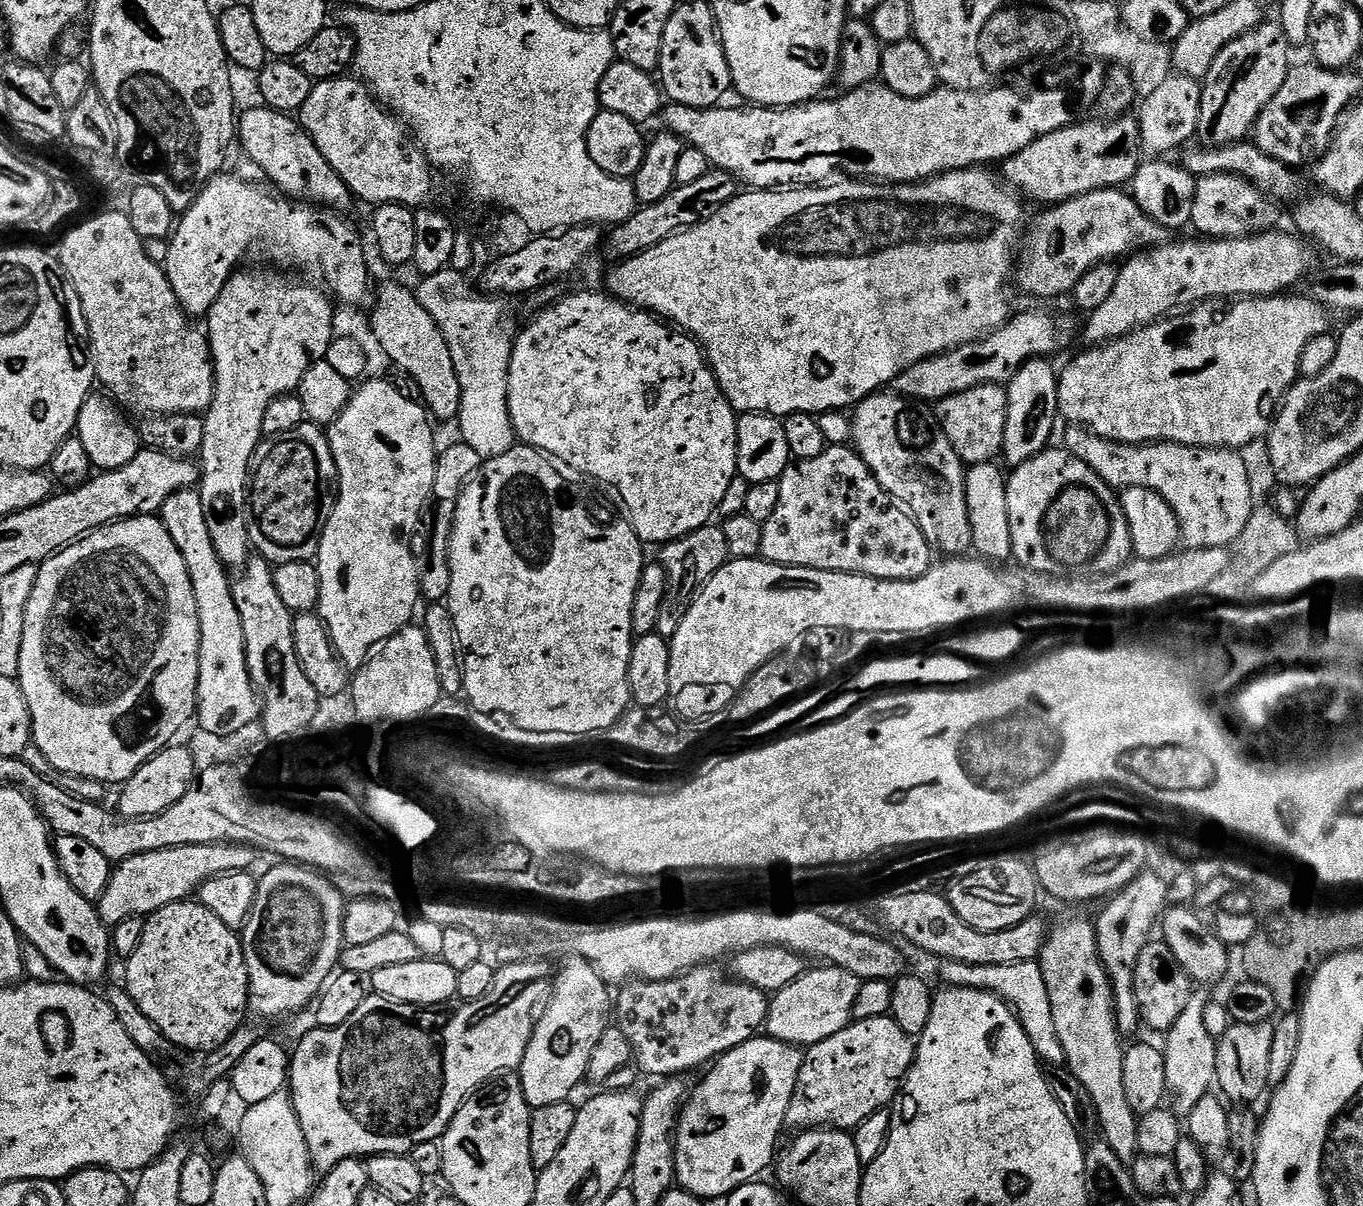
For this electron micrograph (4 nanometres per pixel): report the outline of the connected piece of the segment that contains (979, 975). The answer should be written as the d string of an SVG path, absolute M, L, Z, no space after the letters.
M943 961L940 976L949 987L980 988L1003 997L1016 1009L1016 1014L1026 1030L1031 1044L1041 1061L1052 1066L1064 1064L1065 1051L1054 1030L1053 1010L1050 1009L1049 991L1037 961L1021 961L1007 965L970 965L962 962Z

